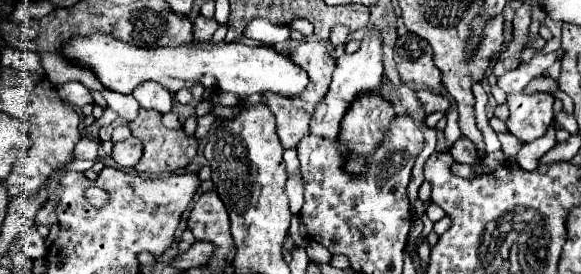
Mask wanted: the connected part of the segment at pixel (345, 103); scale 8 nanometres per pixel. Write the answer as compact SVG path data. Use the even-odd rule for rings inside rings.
M370 29L362 37L360 49L356 53L340 55L336 59L336 69L332 73L330 89L328 89L324 101L320 101L320 105L316 107L316 111L310 119L310 133L312 135L322 135L326 139L336 139L338 131L340 131L340 119L344 117L350 103L356 99L358 93L376 89L380 85L380 79L382 79L382 39L378 37L378 31Z

